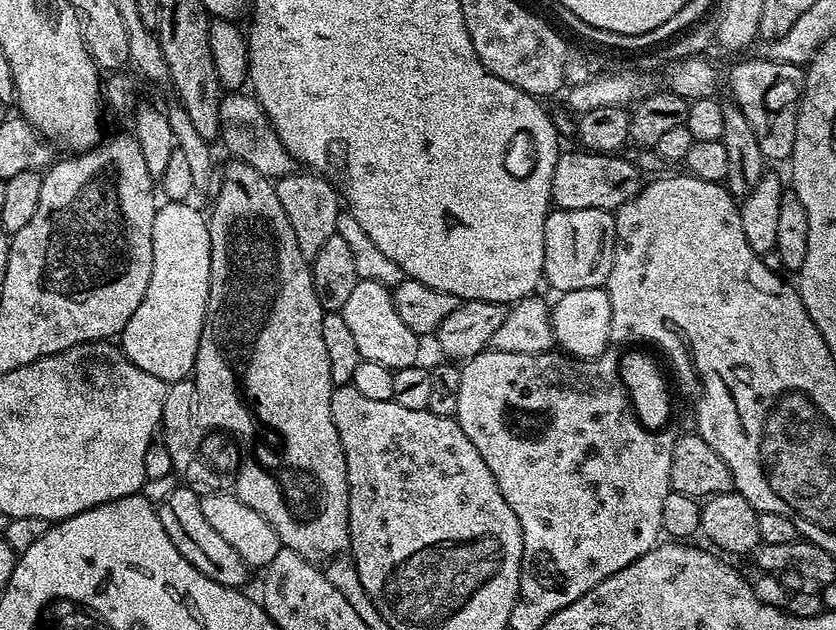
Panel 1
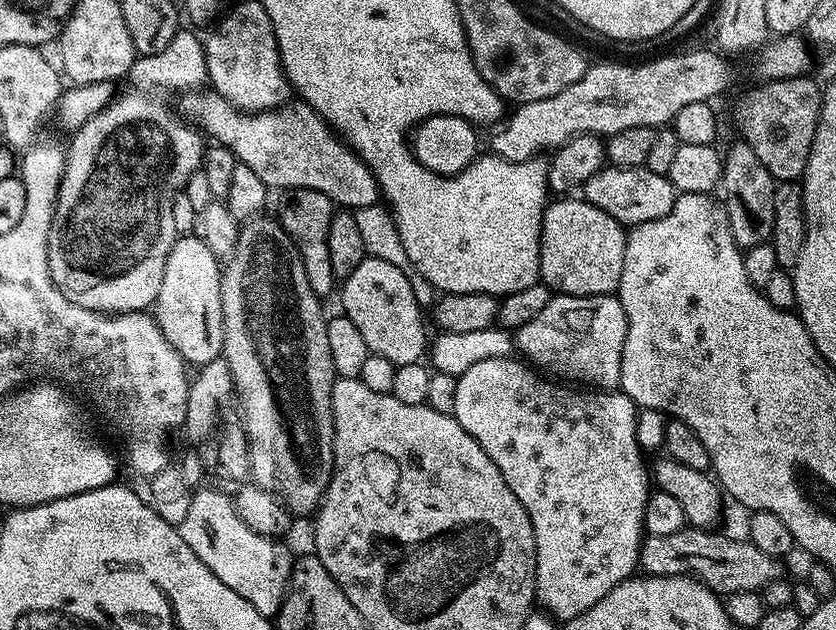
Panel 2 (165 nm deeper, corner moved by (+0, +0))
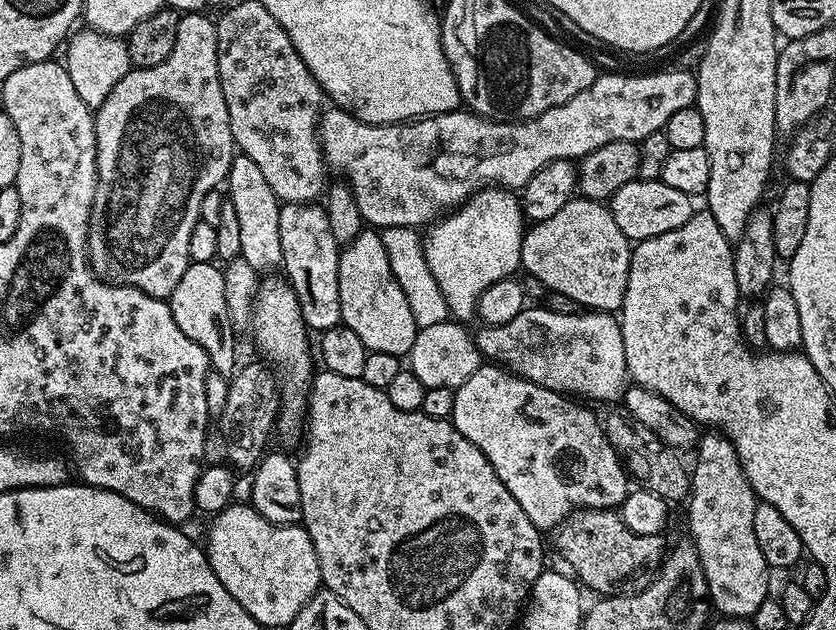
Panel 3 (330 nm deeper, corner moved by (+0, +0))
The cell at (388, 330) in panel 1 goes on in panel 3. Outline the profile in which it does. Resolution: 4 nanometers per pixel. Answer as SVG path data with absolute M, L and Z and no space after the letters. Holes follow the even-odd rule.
M379 231L359 232L349 244L343 245L338 262L338 298L341 321L362 338L368 351L407 357L418 329L414 314L410 314L410 302L406 302L402 286L398 286L398 278L390 270L390 258Z

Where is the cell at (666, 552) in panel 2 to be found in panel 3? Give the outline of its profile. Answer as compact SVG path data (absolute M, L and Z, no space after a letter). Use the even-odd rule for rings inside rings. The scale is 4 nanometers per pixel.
M606 508L574 511L551 529L550 536L557 554L572 567L571 575L600 598L618 596L625 590L643 590L660 569L666 551L663 535L634 534L615 511Z

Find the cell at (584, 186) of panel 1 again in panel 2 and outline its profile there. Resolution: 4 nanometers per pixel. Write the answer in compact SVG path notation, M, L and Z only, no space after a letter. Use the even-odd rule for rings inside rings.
M605 166L598 174L584 183L583 199L588 200L598 210L606 210L610 218L625 226L635 226L642 222L654 222L654 218L662 218L662 214L670 214L670 206L674 206L677 190L668 181L667 176L654 174L647 166L642 168L614 168Z

